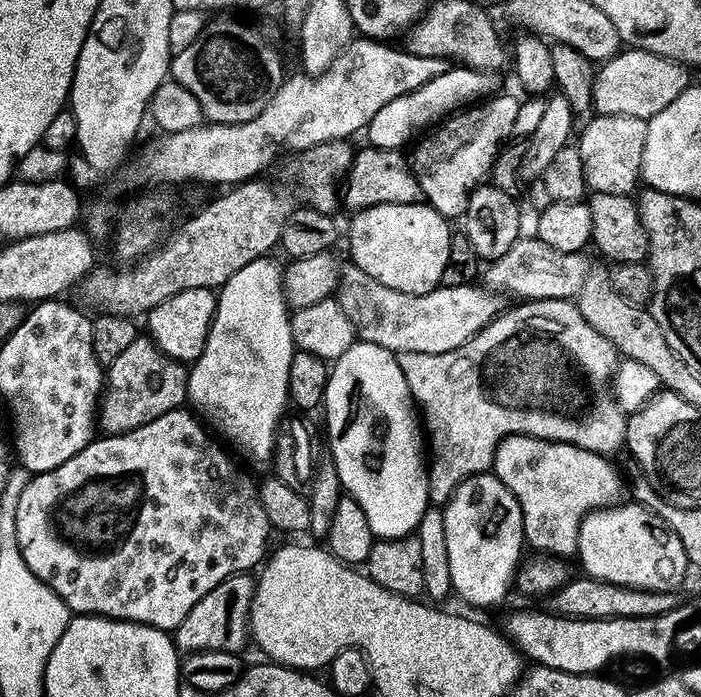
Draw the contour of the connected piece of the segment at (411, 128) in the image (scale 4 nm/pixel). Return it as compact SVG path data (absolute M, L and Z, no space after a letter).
M449 67L447 72L438 74L438 78L426 82L426 86L418 86L418 90L402 98L394 98L394 102L382 106L382 110L378 110L378 114L374 114L374 118L368 124L367 143L373 148L403 149L405 147L403 144L415 132L422 131L427 124L439 125L445 118L491 97L497 91L495 78L497 78L495 75L487 71L477 71L475 68Z

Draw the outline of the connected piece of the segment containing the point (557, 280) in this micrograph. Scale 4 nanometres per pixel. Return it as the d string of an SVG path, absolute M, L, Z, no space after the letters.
M521 238L502 254L502 258L491 261L483 269L482 280L493 293L505 294L509 292L521 301L529 300L567 300L579 293L586 282L590 265L584 252L563 252L546 246L539 238Z

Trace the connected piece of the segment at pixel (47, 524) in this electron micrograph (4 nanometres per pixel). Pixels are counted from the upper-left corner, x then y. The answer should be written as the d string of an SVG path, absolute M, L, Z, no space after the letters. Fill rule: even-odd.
M179 407L170 414L162 414L162 418L154 418L154 422L146 422L146 426L138 426L129 432L101 435L101 440L93 439L80 453L74 454L57 469L33 475L22 490L17 506L16 544L28 569L43 584L49 584L56 591L69 613L131 620L134 624L175 630L198 598L210 594L210 590L214 590L214 586L218 586L227 576L247 573L252 570L248 568L255 569L265 559L264 547L268 544L270 525L257 485L252 485L251 478L240 473L239 466L232 464L231 458L214 441L204 437L205 425L191 411L184 411L183 407Z

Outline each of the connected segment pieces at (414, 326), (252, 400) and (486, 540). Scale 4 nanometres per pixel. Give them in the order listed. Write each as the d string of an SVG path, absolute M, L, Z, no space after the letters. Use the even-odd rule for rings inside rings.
M348 266L340 274L338 299L360 340L397 354L442 354L474 338L474 334L496 319L501 311L499 295L476 287L472 284L449 288L437 286L426 294L402 294L398 290L390 290L390 286L382 286L382 282L374 282L370 274Z
M265 258L250 262L250 266L242 266L242 270L238 270L238 274L230 277L219 289L216 314L208 331L206 346L188 373L188 400L209 425L212 423L234 447L241 448L252 460L271 461L276 447L276 429L285 415L284 407L290 404L288 379L293 351L292 318L288 300L284 297L281 265L276 265L272 258Z
M491 471L479 472L466 478L454 490L447 504L442 508L446 530L446 549L449 554L450 578L452 592L468 604L477 604L480 608L488 608L491 604L500 604L504 595L514 584L518 565L521 563L520 551L525 551L524 527L522 526L522 510L518 506L518 498L506 490L506 486Z

